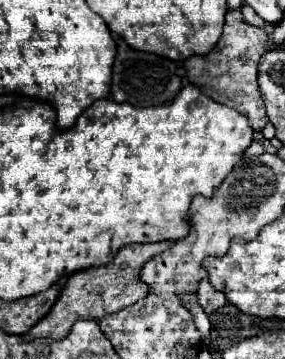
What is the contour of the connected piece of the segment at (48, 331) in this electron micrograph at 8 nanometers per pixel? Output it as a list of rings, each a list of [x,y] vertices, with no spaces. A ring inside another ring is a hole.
[[[163,240],[163,242],[157,242],[157,244],[129,244],[129,246],[119,248],[113,262],[109,262],[105,266],[91,266],[87,270],[79,270],[79,272],[71,274],[65,288],[63,288],[63,292],[61,292],[61,296],[59,296],[59,300],[55,302],[55,306],[51,308],[47,318],[37,322],[23,336],[23,340],[63,338],[71,330],[73,322],[79,320],[79,318],[99,320],[105,314],[113,314],[113,312],[117,312],[125,306],[135,304],[141,298],[145,298],[149,294],[149,286],[143,284],[143,280],[139,280],[139,272],[143,268],[143,264],[147,260],[151,260],[153,256],[169,250],[173,244],[175,244],[173,240]]]

